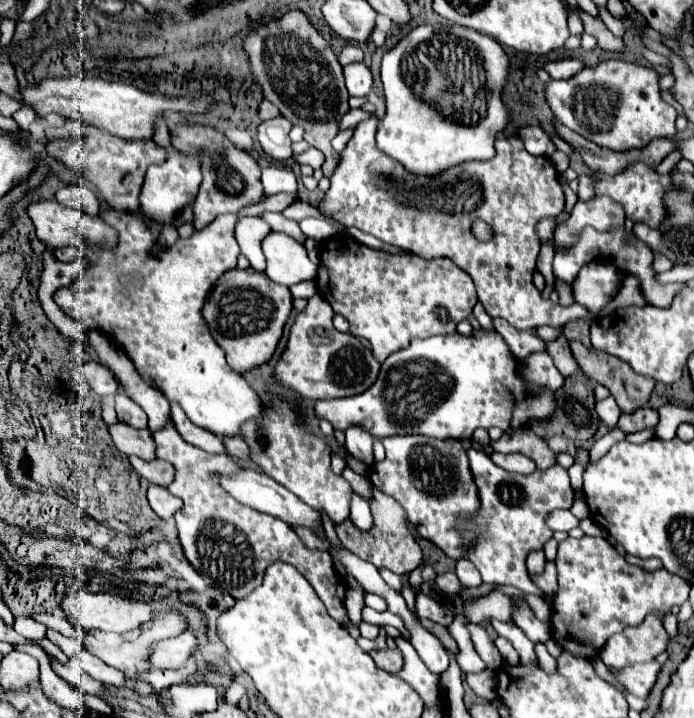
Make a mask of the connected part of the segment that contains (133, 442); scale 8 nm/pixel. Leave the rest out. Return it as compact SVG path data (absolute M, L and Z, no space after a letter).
M125 423L109 427L115 447L125 455L137 455L141 459L155 459L155 441L151 441L149 429L135 429Z

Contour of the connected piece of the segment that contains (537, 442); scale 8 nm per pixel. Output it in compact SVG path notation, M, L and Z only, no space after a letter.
M515 429L501 435L499 441L491 441L495 451L517 451L531 457L539 469L547 469L555 465L555 453L547 447L543 439L539 439L531 429Z

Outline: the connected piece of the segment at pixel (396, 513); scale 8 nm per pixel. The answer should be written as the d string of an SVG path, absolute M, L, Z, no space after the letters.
M373 489L373 497L371 497L371 513L375 519L375 525L369 533L361 533L357 531L351 521L343 521L335 531L339 541L355 555L359 555L361 559L375 559L375 567L387 567L393 573L401 575L401 573L409 573L413 569L417 569L421 565L421 549L417 545L417 541L413 539L413 535L407 529L407 517L401 509L401 505L389 497L383 495L379 489Z

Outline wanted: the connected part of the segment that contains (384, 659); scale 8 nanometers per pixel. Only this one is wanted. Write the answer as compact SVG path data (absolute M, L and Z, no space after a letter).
M385 647L385 649L373 649L373 651L369 651L369 655L373 657L373 661L375 661L375 665L379 669L385 669L389 673L397 673L403 667L401 665L403 657L401 657L399 649L389 649L389 647Z

